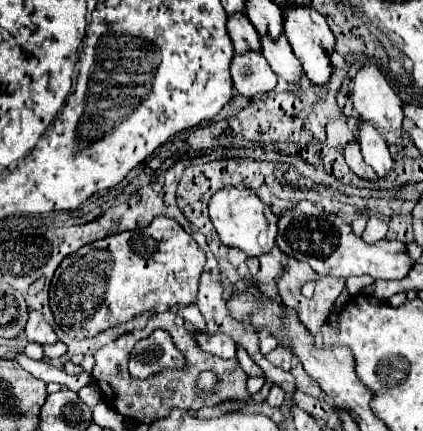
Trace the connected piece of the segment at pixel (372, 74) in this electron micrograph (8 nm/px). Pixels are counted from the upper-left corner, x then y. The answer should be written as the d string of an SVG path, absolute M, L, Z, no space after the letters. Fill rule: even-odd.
M364 64L354 78L354 110L376 128L400 130L404 112L402 100L374 64Z

